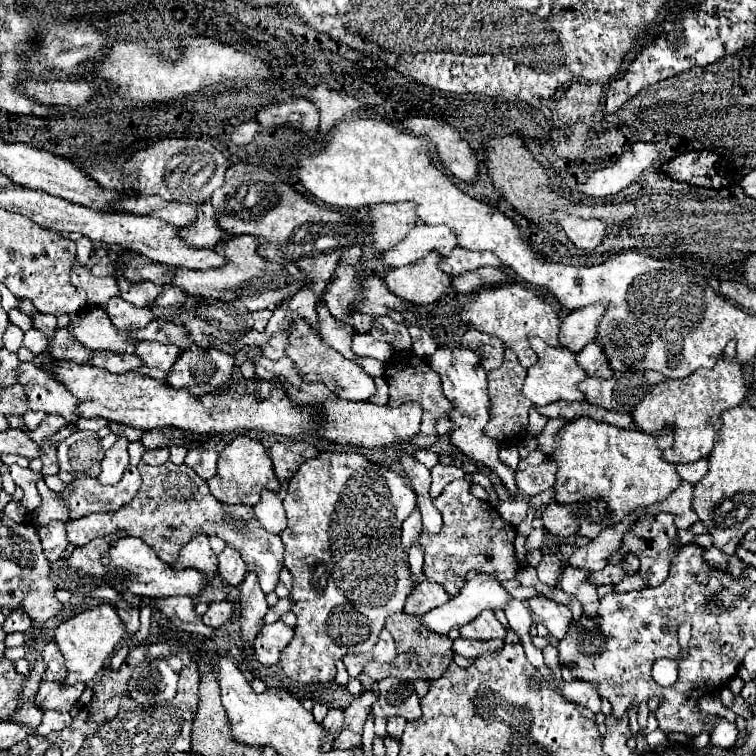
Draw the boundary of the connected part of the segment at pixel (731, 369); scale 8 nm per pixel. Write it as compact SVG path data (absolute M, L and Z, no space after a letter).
M730 341L723 354L723 357L715 363L711 369L697 369L693 375L683 377L683 379L669 379L659 383L645 399L633 409L633 421L635 425L651 435L663 433L667 423L673 423L673 435L675 443L671 449L663 453L665 461L673 463L693 463L699 461L701 457L709 457L713 451L717 439L719 439L719 429L721 429L721 415L729 407L737 407L743 403L747 397L749 389L745 385L745 375L743 375L743 365L735 359L736 343Z

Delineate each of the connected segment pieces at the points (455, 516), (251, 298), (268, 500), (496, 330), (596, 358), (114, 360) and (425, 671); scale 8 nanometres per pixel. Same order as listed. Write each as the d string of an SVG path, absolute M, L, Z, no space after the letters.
M467 477L451 481L435 499L435 507L443 515L441 531L433 537L421 533L421 545L425 549L423 573L429 581L441 583L449 595L457 595L465 585L469 571L485 571L497 575L501 581L509 581L517 575L521 561L517 559L513 549L515 527L501 519L497 509L487 501L473 497Z
M241 235L241 237L233 237L229 239L229 243L225 243L225 247L215 247L225 251L225 255L229 255L229 267L219 267L219 269L177 269L175 277L165 275L165 267L155 263L155 265L143 265L137 257L133 255L123 255L121 261L125 263L125 275L129 275L129 279L149 279L153 283L171 283L181 287L185 293L193 293L193 295L201 295L201 297L213 297L213 299L221 299L221 301L233 301L239 299L245 303L245 307L249 311L261 311L261 309L277 309L283 301L291 299L297 291L301 291L307 281L303 279L301 271L295 269L295 265L279 265L279 263L271 263L265 261L259 255L259 239L253 235Z
M283 485L281 491L277 491L277 493L261 491L261 501L257 505L253 505L253 515L261 523L261 527L265 527L267 533L279 535L287 527L285 509L283 509L285 491L287 491L287 485Z
M519 283L499 285L499 287L487 287L483 289L477 299L469 301L461 311L461 321L469 327L481 329L485 333L497 335L505 347L513 349L519 357L519 363L529 369L537 363L537 353L531 349L529 339L541 337L551 347L561 347L559 343L559 329L561 329L561 315L559 311L545 299L537 297L529 289L525 289Z
M597 341L589 343L583 351L577 353L577 363L581 363L581 367L587 371L589 377L611 377L613 375L613 369L609 361L605 359L605 351L601 343Z
M95 353L93 359L89 361L91 365L103 367L111 373L127 373L127 371L137 371L143 367L141 357L137 357L135 353L127 353L125 355L113 355L113 353Z
M393 613L385 621L385 629L393 635L397 643L397 657L389 665L379 665L379 663L369 663L363 671L371 677L399 677L405 681L415 681L415 679L439 679L445 673L445 667L453 661L453 641L447 635L439 635L429 631L421 617L409 615L409 613Z

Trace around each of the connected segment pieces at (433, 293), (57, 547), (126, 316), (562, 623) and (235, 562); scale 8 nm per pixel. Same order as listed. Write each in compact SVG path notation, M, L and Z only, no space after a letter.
M431 251L425 259L391 269L385 275L387 287L401 299L415 305L429 305L443 297L451 287L451 275L439 269L441 253Z
M51 521L47 527L37 529L37 533L41 537L45 557L49 561L57 561L69 545L67 535L65 535L65 523L63 521Z
M121 297L109 299L109 303L105 305L105 311L107 311L111 323L117 325L117 329L125 329L125 327L131 327L131 325L143 329L153 321L153 317L149 313L149 307L139 309L131 303L123 303Z
M533 597L529 599L531 617L535 623L541 623L549 629L549 635L555 639L563 639L567 627L571 625L571 611L565 605L559 605L547 597Z
M225 547L219 553L219 577L225 579L229 585L241 585L241 579L245 577L247 565L241 559L241 555L233 547Z

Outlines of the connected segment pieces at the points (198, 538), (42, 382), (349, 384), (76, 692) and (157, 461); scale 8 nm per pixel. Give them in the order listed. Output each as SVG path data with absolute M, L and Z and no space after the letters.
M195 533L193 539L181 547L179 557L175 563L171 563L171 567L177 567L177 569L193 567L193 569L205 571L205 575L213 579L217 573L217 555L209 547L209 537L205 537L205 533Z
M23 363L17 383L25 387L25 393L29 395L29 407L33 411L45 411L49 415L55 413L65 417L67 425L77 425L77 401L67 391L67 387L55 379L55 375L35 367L33 363Z
M291 315L295 321L295 327L291 329L291 347L287 353L293 353L293 361L305 381L319 381L325 383L333 393L337 393L341 399L351 401L369 401L377 395L377 385L373 377L369 377L357 363L345 359L337 351L325 345L325 341L319 339L319 333L315 333L299 315Z
M43 681L37 691L37 705L41 709L57 709L67 713L79 699L79 695L85 691L85 683L75 683L75 685L65 685L57 681Z
M163 445L163 447L157 447L157 449L147 449L143 453L143 461L147 465L163 465L169 461L169 447Z

